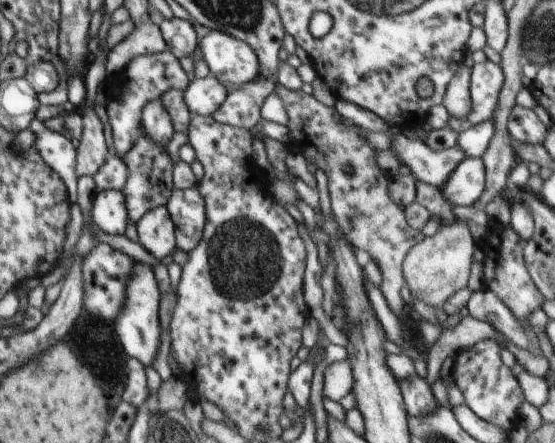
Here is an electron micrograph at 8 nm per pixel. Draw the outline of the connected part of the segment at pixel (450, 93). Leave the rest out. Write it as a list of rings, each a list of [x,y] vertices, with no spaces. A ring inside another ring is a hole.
[[[462,64],[458,72],[448,83],[443,98],[443,105],[449,112],[450,117],[461,119],[465,116],[469,116],[471,113],[470,79],[471,68]]]

